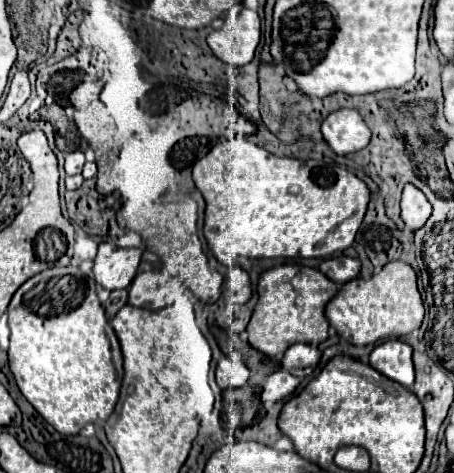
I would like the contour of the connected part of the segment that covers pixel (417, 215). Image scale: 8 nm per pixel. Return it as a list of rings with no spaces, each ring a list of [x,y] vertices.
[[[405,184],[403,194],[401,194],[401,218],[403,218],[403,222],[411,230],[417,230],[427,222],[429,216],[431,216],[431,204],[425,198],[425,194],[419,188],[415,188],[413,184]]]

